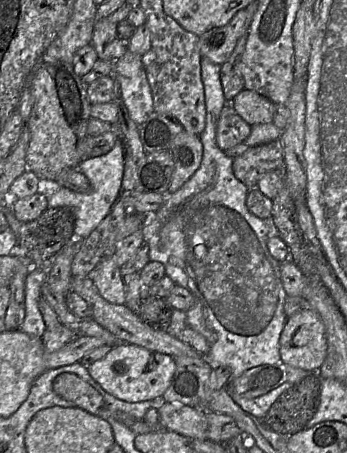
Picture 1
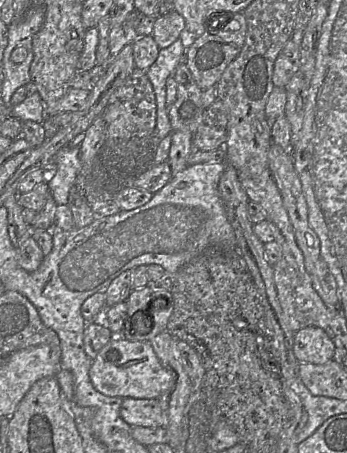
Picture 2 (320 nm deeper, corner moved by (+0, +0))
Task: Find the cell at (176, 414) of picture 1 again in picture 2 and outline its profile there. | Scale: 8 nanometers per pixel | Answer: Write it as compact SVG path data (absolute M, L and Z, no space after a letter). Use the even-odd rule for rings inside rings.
M123 398L120 415L132 427L165 427L167 414L157 398Z

